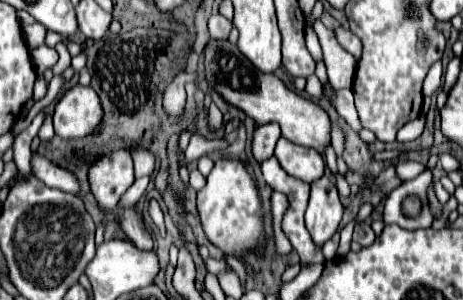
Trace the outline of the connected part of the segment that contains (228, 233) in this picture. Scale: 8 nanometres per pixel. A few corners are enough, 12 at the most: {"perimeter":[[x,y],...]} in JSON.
{"perimeter":[[218,159],[198,193],[208,241],[224,253],[264,241],[244,163]]}

